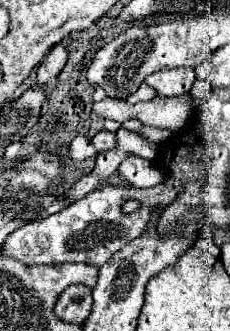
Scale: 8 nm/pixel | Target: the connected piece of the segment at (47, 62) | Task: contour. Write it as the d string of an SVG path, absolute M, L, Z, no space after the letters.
M57 43L57 45L45 55L45 59L41 61L41 65L39 65L39 69L37 69L37 81L39 81L39 85L45 85L45 83L49 83L53 77L57 77L57 75L61 73L61 69L65 67L65 63L67 63L67 49L65 49L61 43Z

